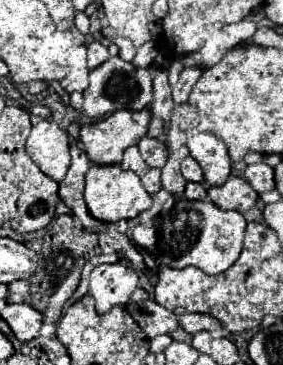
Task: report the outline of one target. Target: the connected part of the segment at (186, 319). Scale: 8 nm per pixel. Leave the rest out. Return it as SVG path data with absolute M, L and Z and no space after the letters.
M183 313L179 317L179 327L187 331L189 335L195 335L199 331L215 331L219 329L219 321L211 315L201 315L201 313Z

